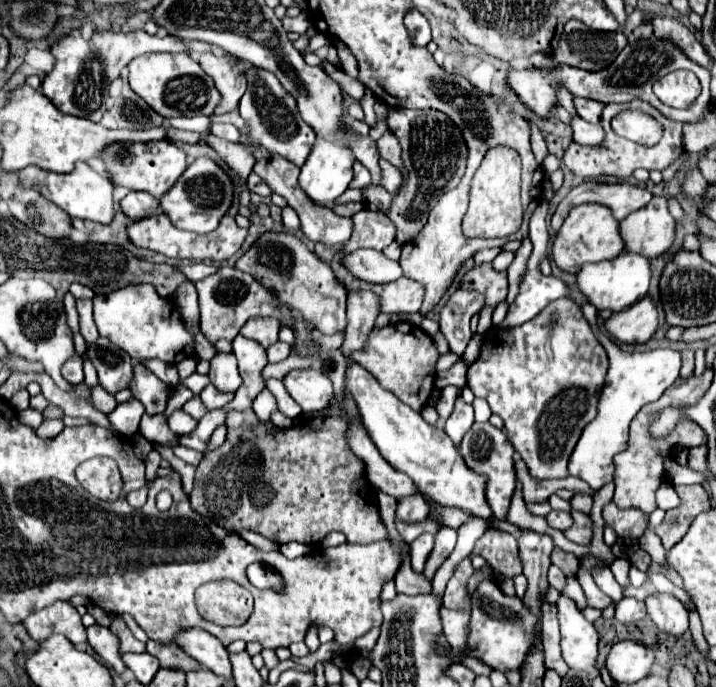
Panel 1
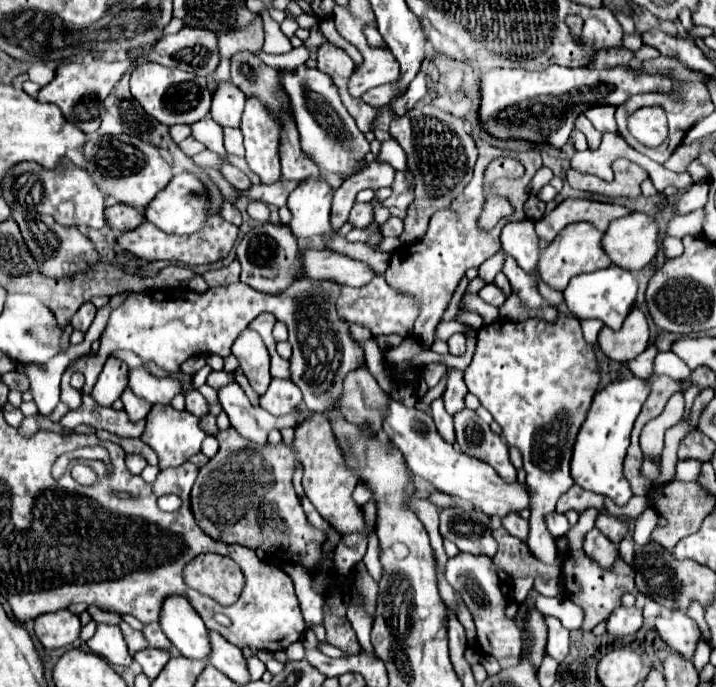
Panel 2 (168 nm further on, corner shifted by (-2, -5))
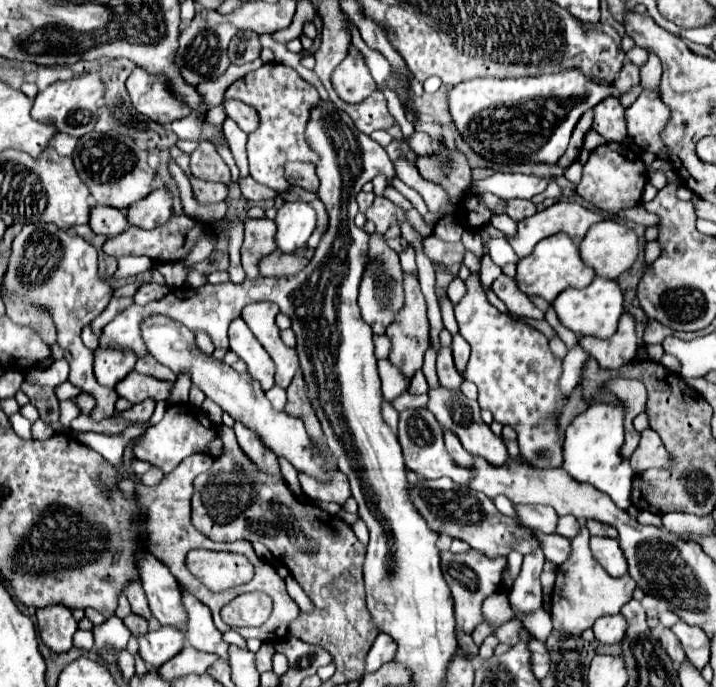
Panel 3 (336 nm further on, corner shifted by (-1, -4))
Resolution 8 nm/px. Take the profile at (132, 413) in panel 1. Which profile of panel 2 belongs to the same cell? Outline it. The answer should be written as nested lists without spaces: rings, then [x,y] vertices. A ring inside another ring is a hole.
[[[126,388],[126,392],[122,392],[120,400],[124,402],[124,410],[128,412],[132,422],[134,420],[142,420],[150,412],[150,408],[152,408],[148,400],[142,400],[142,398],[134,396],[134,392],[130,392],[130,388]]]

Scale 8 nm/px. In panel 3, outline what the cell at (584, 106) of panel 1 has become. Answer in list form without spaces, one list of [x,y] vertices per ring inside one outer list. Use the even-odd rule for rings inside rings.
[[[609,97],[603,99],[597,107],[593,107],[593,129],[601,133],[607,141],[617,141],[621,143],[625,135],[625,117],[623,117],[623,107],[619,103],[619,97]]]

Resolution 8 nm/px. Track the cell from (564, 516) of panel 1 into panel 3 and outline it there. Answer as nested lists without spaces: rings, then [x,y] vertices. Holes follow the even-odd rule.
[[[529,505],[529,507],[515,507],[523,525],[529,529],[537,529],[543,533],[553,533],[557,529],[557,513],[553,507],[541,507],[541,505]]]

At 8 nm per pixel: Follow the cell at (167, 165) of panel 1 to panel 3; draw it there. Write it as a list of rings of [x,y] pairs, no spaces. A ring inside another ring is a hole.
[[[91,131],[77,141],[73,163],[81,181],[89,187],[97,205],[113,205],[117,209],[129,209],[133,203],[145,199],[151,193],[155,171],[147,163],[147,149],[137,147],[131,139]]]

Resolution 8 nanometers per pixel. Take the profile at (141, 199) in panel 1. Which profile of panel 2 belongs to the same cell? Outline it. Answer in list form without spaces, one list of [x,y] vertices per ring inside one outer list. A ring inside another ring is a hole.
[[[114,204],[114,206],[106,208],[106,226],[116,230],[116,232],[134,230],[142,222],[144,222],[144,214],[132,206]]]

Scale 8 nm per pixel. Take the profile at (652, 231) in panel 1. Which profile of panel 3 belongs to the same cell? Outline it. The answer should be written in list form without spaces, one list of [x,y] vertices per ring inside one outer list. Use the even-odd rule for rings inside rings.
[[[605,219],[591,227],[579,247],[585,265],[593,267],[597,275],[617,279],[637,261],[639,237],[633,229],[613,219]]]

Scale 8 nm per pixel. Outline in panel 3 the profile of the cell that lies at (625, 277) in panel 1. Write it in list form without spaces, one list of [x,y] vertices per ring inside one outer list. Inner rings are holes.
[[[595,277],[591,281],[591,285],[577,289],[577,287],[569,287],[565,289],[555,301],[553,307],[559,315],[559,321],[571,329],[575,335],[593,335],[599,339],[609,339],[619,325],[619,317],[623,313],[623,291],[619,287],[619,283],[615,279],[605,279],[605,277]]]

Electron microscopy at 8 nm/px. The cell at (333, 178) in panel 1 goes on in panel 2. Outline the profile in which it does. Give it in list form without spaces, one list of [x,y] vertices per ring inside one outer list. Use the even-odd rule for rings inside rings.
[[[320,176],[304,180],[290,196],[288,196],[288,210],[292,214],[290,230],[294,238],[310,238],[316,234],[330,234],[345,237],[352,229],[352,224],[344,225],[334,231],[330,226],[330,204],[332,204],[332,190]]]

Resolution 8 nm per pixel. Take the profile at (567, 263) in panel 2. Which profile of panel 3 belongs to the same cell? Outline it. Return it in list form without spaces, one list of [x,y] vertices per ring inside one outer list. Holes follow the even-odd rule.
[[[567,233],[551,235],[537,243],[535,251],[527,257],[523,257],[517,263],[517,285],[525,295],[539,295],[545,301],[553,303],[553,299],[565,291],[567,287],[585,287],[595,277],[595,271],[587,267],[581,259],[579,245],[573,243],[573,239]]]

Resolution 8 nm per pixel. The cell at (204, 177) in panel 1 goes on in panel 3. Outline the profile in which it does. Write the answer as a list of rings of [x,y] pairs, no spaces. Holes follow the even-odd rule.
[[[165,185],[151,191],[145,199],[133,203],[133,207],[127,209],[129,225],[141,227],[141,229],[161,227],[169,223],[171,217],[173,217],[173,193]]]

